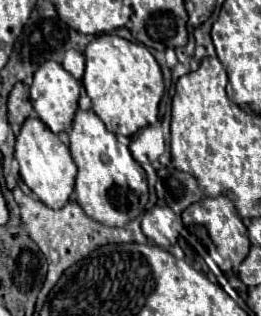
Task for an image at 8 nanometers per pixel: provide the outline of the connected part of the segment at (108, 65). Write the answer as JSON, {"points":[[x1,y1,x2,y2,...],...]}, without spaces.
{"points":[[100,34,86,46,84,56,84,90,92,100,92,110,104,120,110,132,130,138,140,128,156,124,158,102,164,94,164,82,160,66,146,46,124,40,116,34]]}

